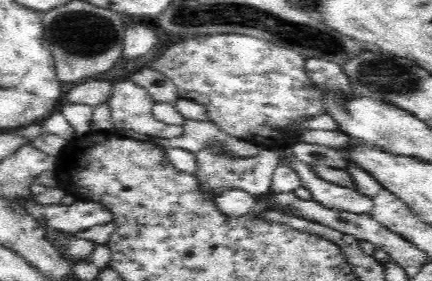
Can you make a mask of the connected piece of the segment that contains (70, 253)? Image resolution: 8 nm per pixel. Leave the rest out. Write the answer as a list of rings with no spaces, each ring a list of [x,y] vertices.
[[[45,216],[40,219],[38,224],[44,231],[44,236],[47,238],[47,241],[50,241],[51,245],[69,263],[75,265],[75,263],[89,263],[89,261],[92,261],[92,253],[95,245],[91,241],[51,226]]]

